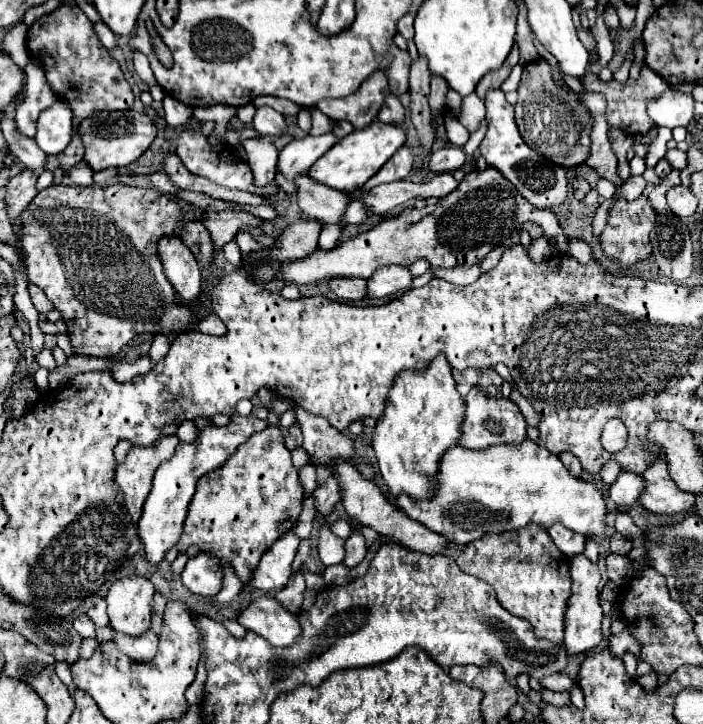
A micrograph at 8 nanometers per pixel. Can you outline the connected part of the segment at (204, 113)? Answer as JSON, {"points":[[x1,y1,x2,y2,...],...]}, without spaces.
{"points":[[216,104,210,107,196,107,193,117,199,121,213,121,216,131,210,135,212,143,224,143,224,133,228,129,230,120,236,115,237,109,232,106]]}

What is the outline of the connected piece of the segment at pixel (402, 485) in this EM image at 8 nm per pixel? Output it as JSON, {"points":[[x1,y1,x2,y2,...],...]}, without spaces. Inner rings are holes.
{"points":[[438,355,422,373,402,371,396,375,396,383,388,393,388,407,384,409,384,415,376,421,372,435,372,449,376,453,378,469,392,497,408,493,412,499,430,499,434,495,436,489,434,477,438,471,438,461,446,449,458,445,462,415,464,415,464,399,456,391,456,383,452,379,452,367,444,359,444,355]]}

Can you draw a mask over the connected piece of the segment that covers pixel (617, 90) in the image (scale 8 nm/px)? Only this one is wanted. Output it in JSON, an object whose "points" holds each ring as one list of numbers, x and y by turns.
{"points":[[590,51,588,71,586,71,584,79,580,81,582,91,584,91,584,93,596,91,596,93,602,93,602,95,606,97,606,101,608,101,608,107,606,107,606,121,608,121,610,127,622,129,622,131,628,133,630,137,638,137,638,135,646,133,646,131,652,127,652,121,650,121,650,117,648,117,648,113,646,113,648,101,652,101,654,97,658,97,658,95,668,87,668,83,666,83,660,75,656,75,652,69,648,69,648,67,644,67,644,69,640,71,640,75,638,75,638,79,636,79,634,83,630,83,630,81,620,83,620,81,616,81,616,79,602,81,596,73,590,71,590,65,592,65,596,59,598,59,598,53,596,53,596,51]]}

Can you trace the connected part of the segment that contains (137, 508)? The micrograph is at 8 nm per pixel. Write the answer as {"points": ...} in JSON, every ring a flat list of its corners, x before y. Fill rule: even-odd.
{"points":[[172,435,172,437,158,439,152,447,134,445,130,449,126,461,116,467,114,481,124,491,126,509,134,523,142,515,142,505,150,493,154,471,158,469,160,463,164,463,166,459,170,459,174,455,174,449,178,443,180,443,180,439,176,435]]}

